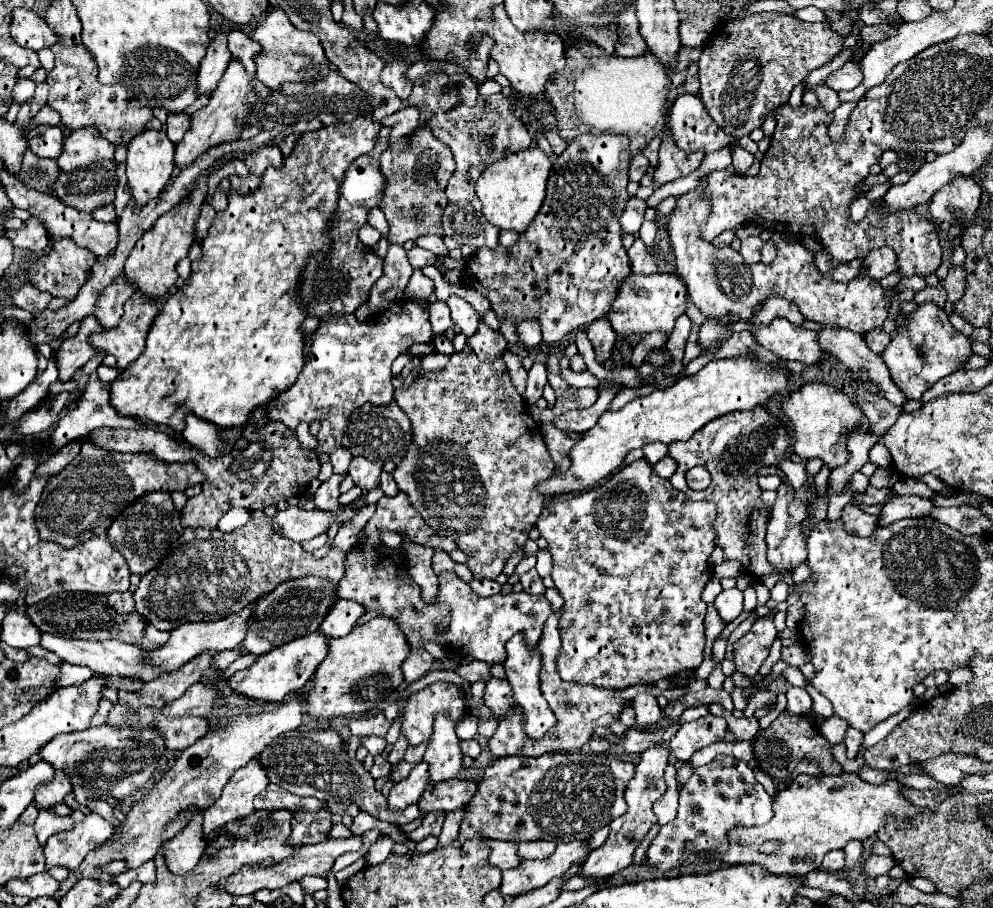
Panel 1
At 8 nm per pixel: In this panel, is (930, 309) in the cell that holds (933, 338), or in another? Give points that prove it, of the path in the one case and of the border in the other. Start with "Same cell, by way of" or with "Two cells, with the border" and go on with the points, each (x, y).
Same cell, by way of (929, 324)

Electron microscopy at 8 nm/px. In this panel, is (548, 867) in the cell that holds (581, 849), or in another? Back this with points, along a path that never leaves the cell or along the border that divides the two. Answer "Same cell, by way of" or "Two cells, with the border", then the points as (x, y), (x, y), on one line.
Same cell, by way of (561, 854)

